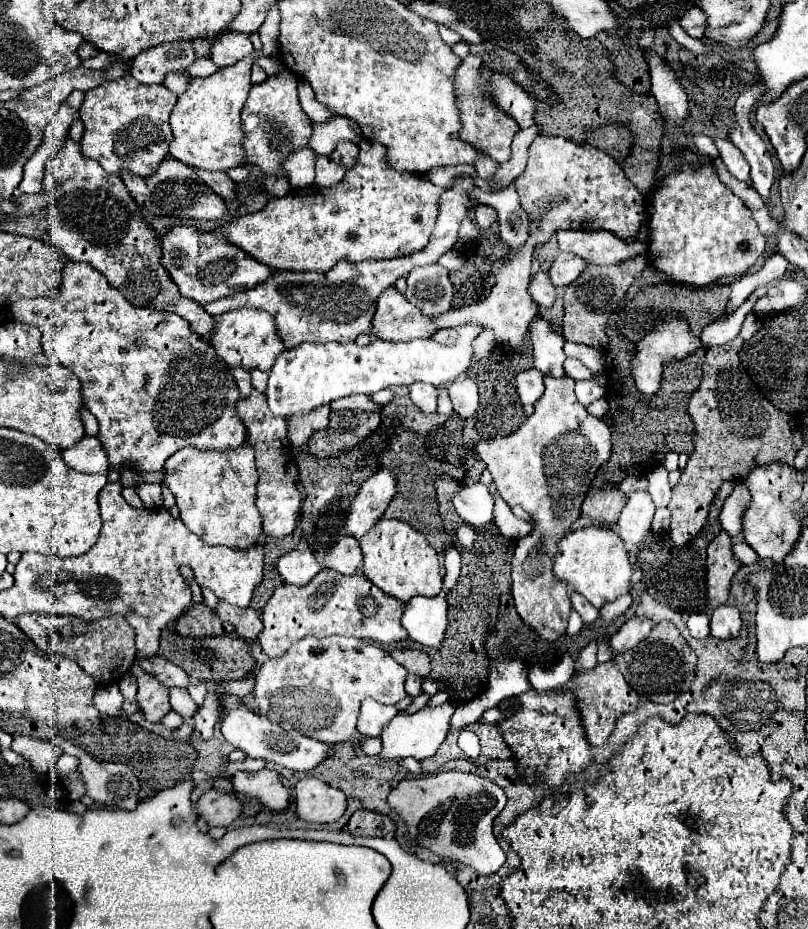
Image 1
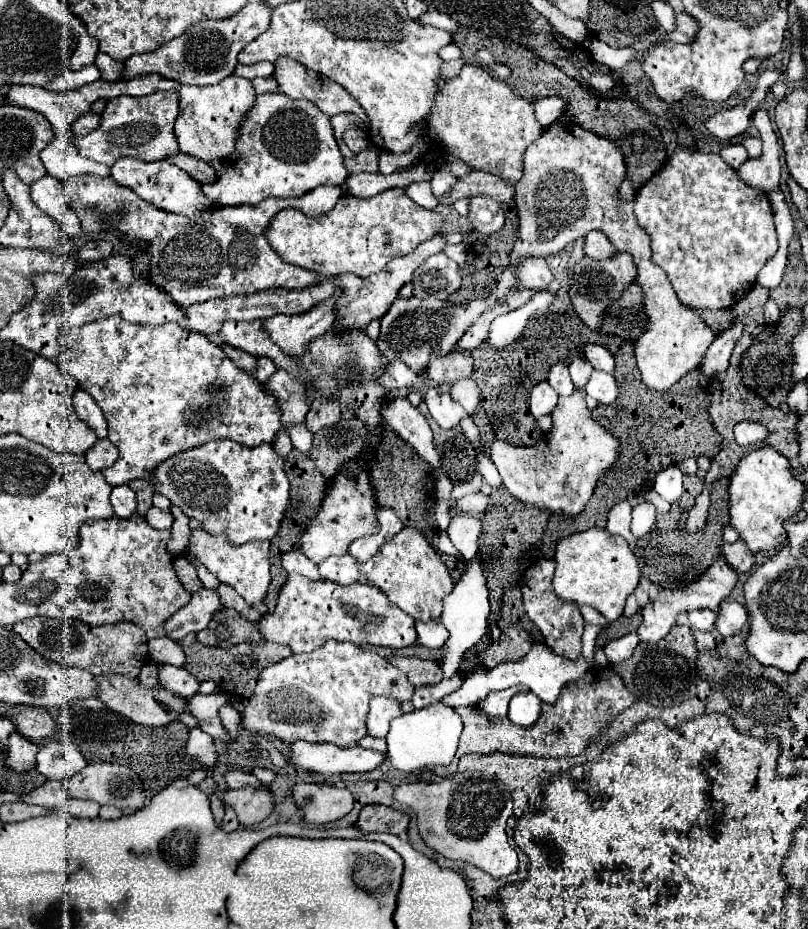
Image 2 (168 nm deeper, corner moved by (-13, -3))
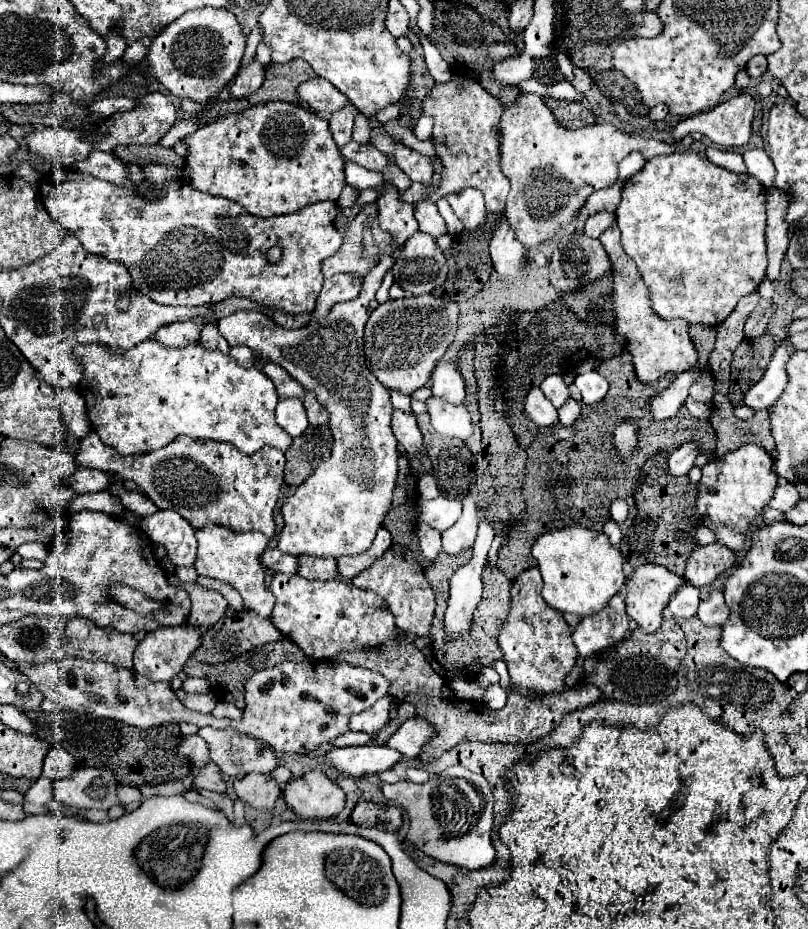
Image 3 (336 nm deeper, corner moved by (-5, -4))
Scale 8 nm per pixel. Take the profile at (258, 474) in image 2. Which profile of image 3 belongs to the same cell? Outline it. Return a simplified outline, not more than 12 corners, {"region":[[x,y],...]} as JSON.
{"region":[[91,430],[79,466],[133,480],[195,530],[275,534],[285,454],[177,436],[123,458]]}

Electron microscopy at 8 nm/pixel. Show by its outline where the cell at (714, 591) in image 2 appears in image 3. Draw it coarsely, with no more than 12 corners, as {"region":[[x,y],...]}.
{"region":[[643,564],[625,580],[629,618],[645,632],[685,580]]}

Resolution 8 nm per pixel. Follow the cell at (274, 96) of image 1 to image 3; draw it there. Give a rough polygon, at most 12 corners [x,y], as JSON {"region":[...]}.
{"region":[[289,102],[187,136],[185,180],[253,216],[337,202],[323,116]]}

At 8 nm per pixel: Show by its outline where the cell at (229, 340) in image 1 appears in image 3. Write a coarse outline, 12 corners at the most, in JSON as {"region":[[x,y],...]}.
{"region":[[335,274],[321,288],[313,320],[357,298],[363,278]]}

